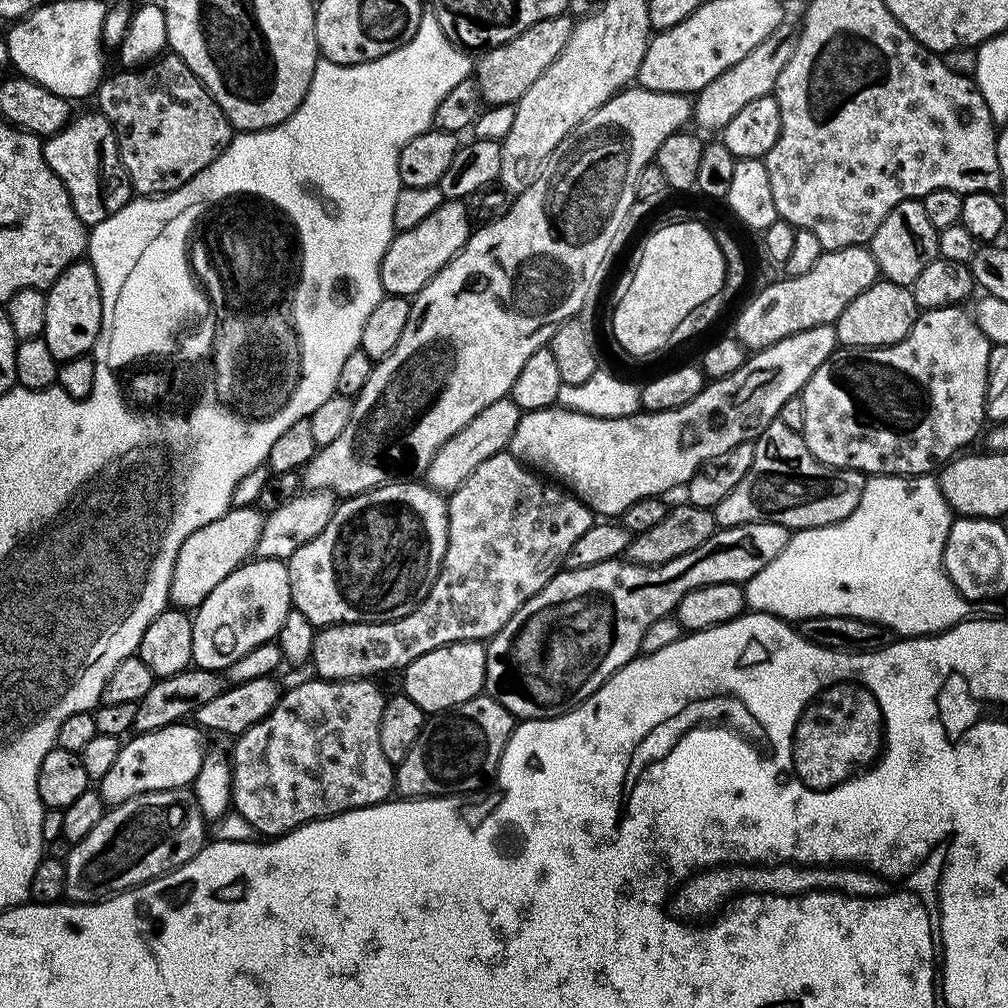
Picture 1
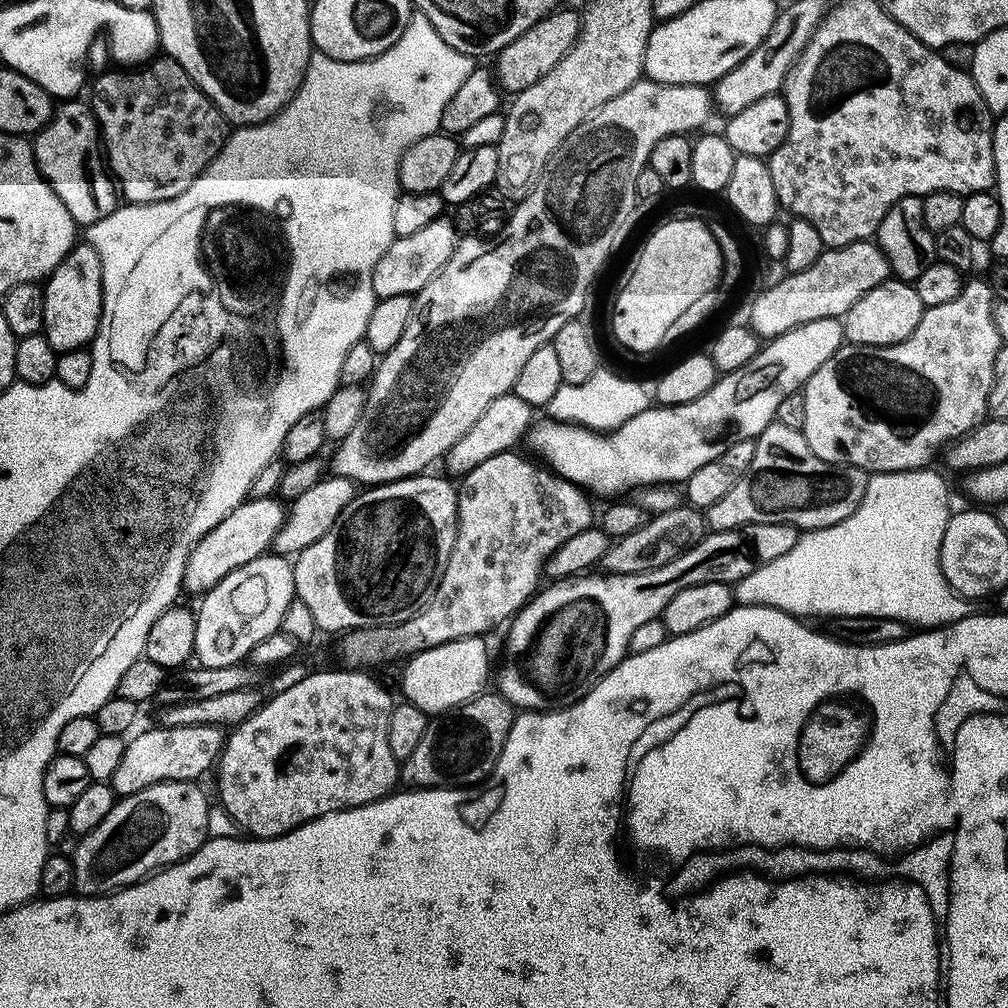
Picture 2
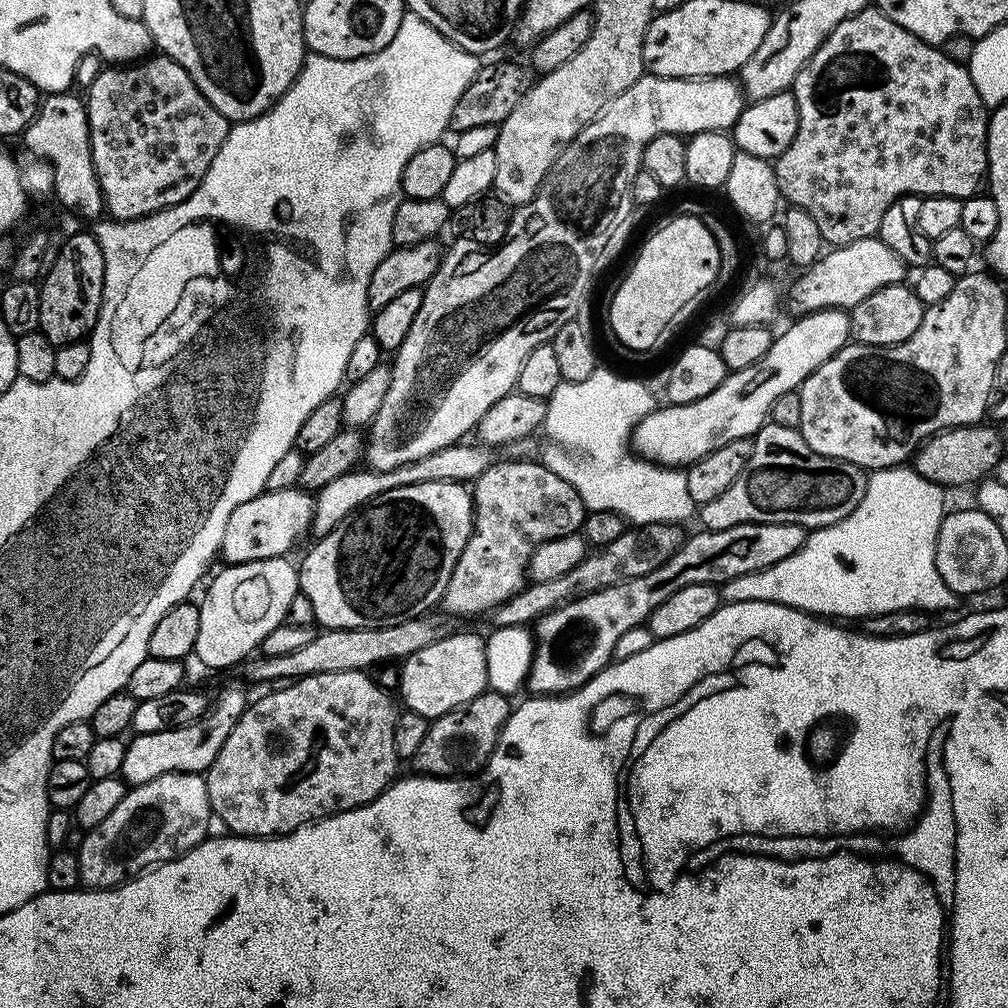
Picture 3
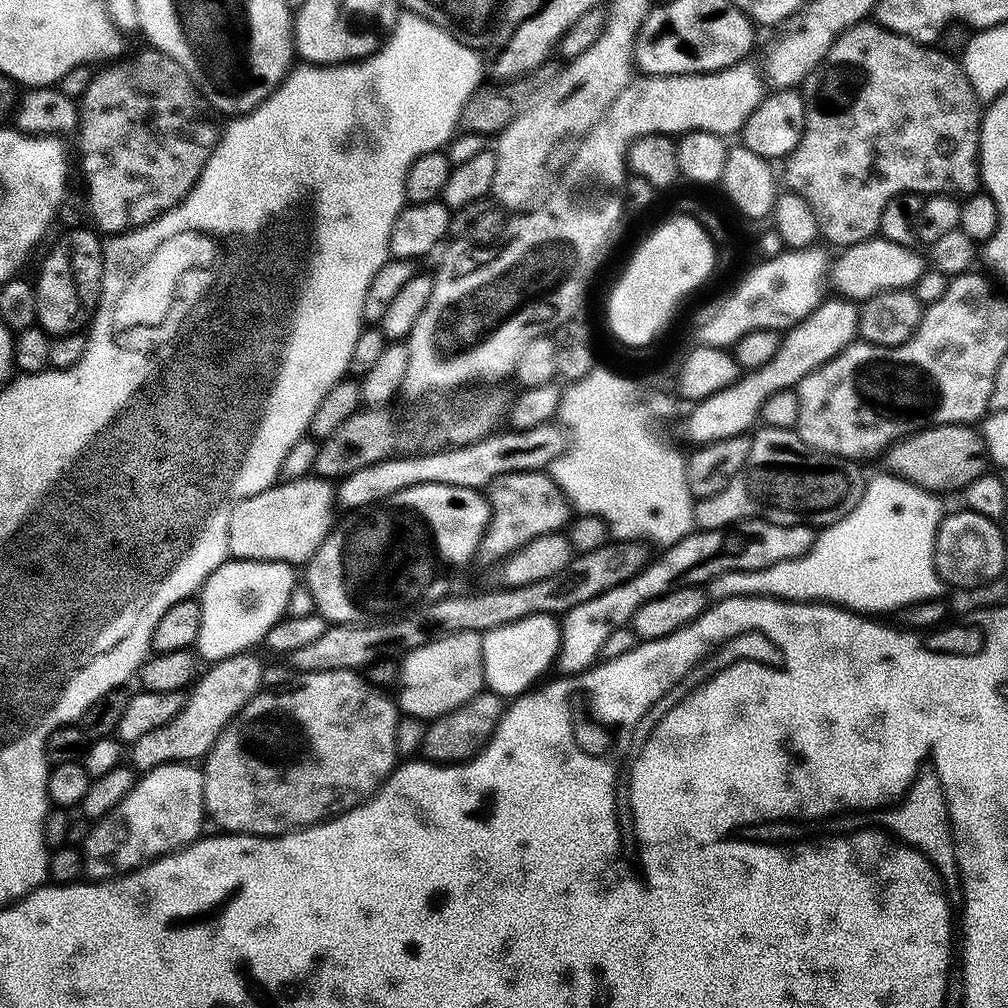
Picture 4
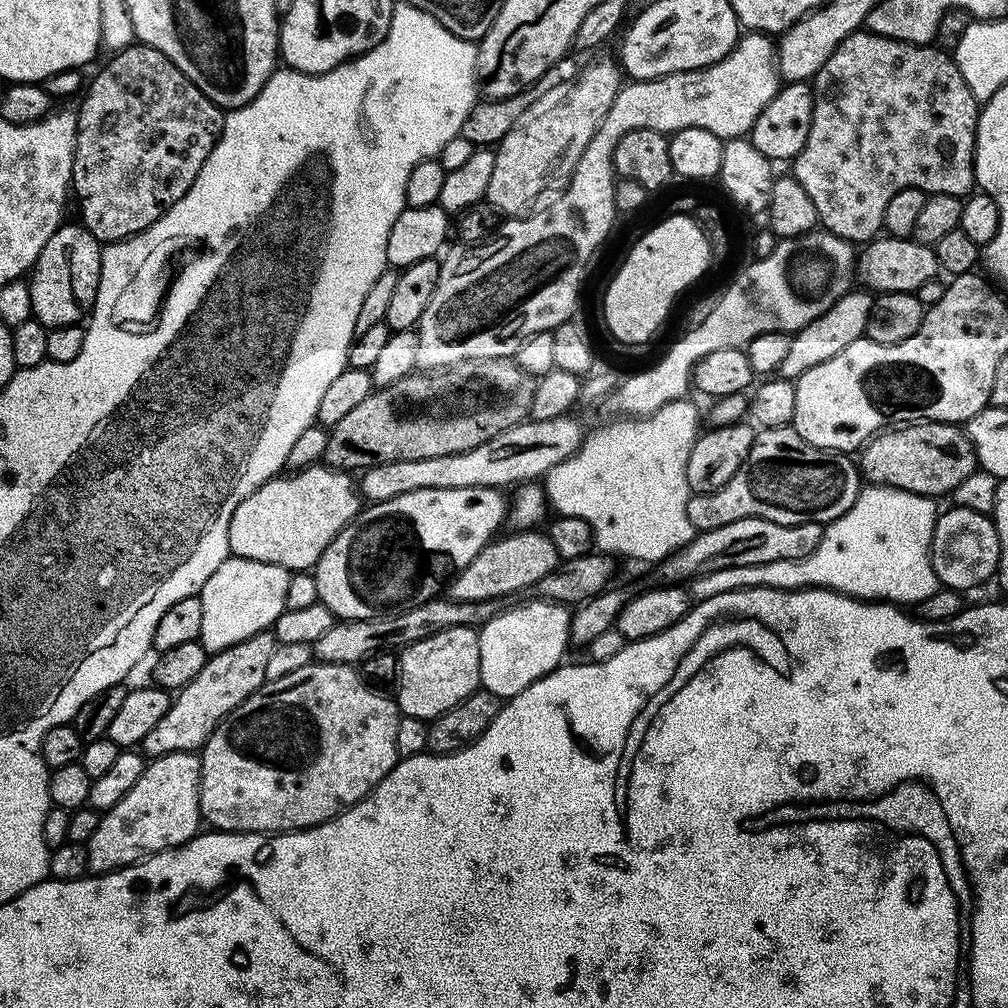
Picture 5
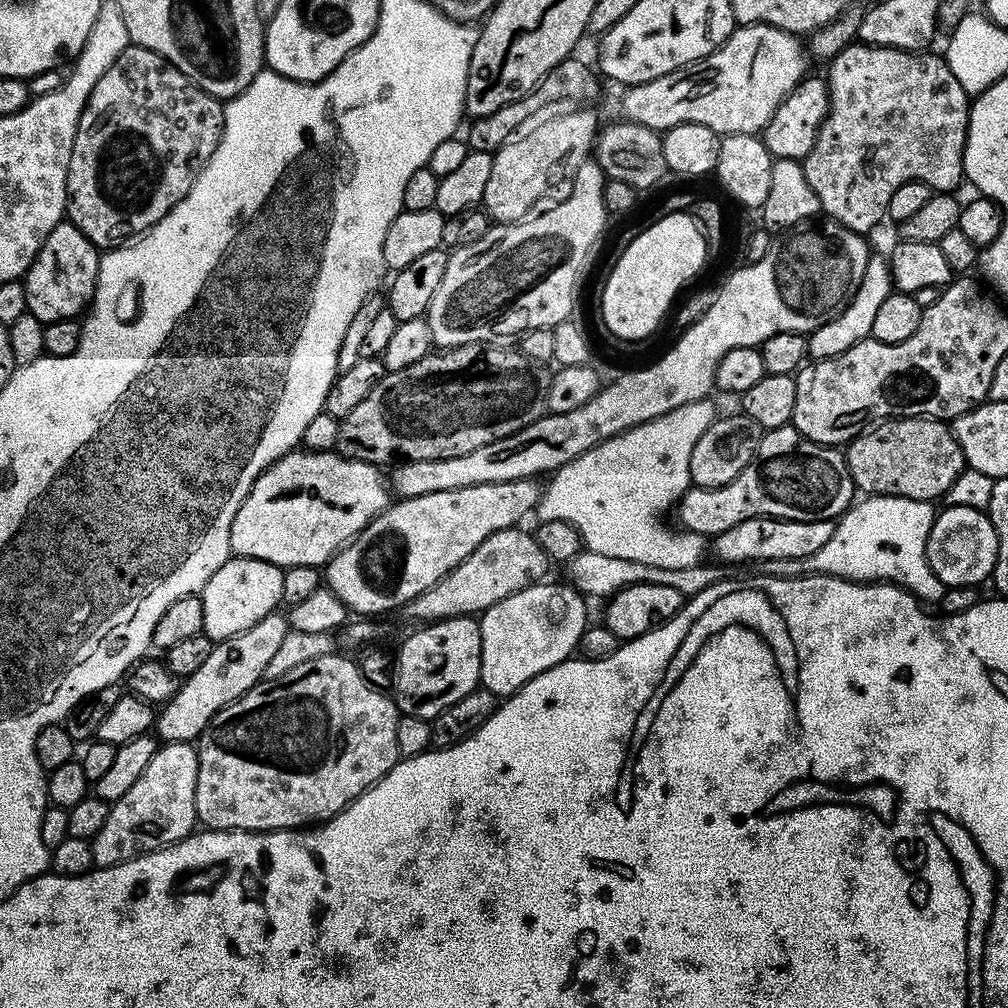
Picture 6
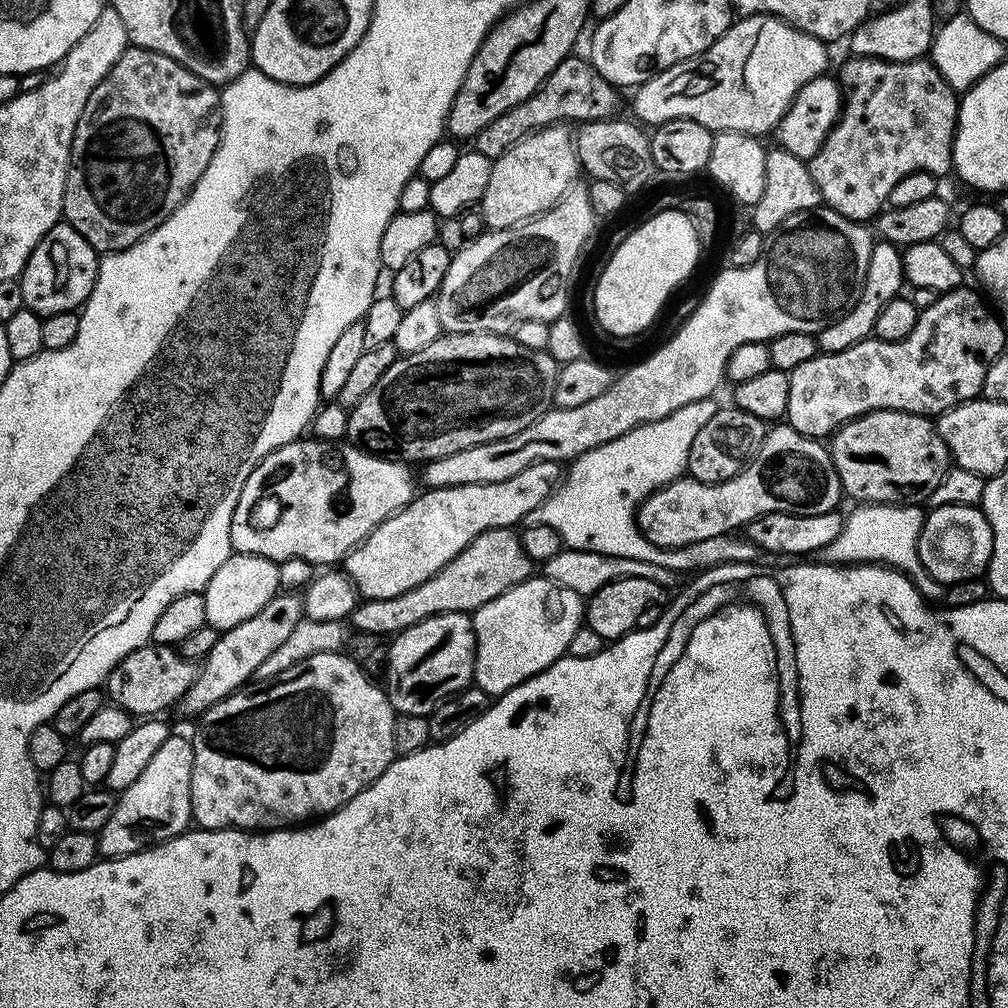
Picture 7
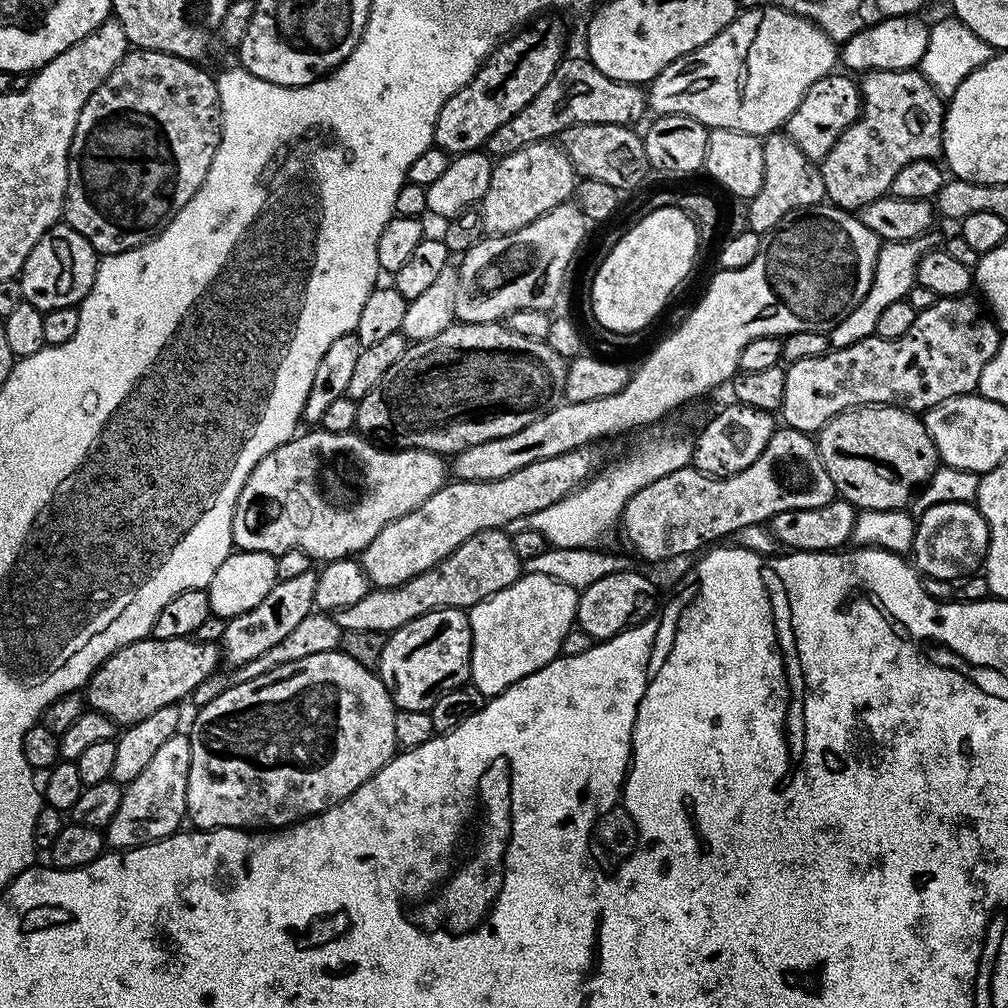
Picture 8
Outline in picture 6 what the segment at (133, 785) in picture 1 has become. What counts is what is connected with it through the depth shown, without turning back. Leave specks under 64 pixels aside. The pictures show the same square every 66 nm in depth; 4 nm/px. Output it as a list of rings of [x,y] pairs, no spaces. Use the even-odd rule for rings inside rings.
[[[277,610],[266,614],[262,622],[254,622],[250,630],[242,630],[242,634],[234,634],[230,638],[213,643],[204,665],[194,670],[194,674],[183,677],[175,694],[157,711],[155,735],[165,744],[191,744],[199,741],[200,735],[204,733],[206,726],[212,723],[218,710],[242,698],[246,690],[265,679],[264,671],[270,663],[270,658],[281,648],[285,633],[285,613]]]

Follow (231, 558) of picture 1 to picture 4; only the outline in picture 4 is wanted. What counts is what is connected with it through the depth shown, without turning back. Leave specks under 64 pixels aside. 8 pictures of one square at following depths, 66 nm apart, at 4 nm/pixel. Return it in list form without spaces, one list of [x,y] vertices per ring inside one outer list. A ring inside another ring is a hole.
[[[305,478],[277,482],[264,492],[246,497],[230,514],[228,547],[231,555],[238,560],[283,560],[293,566],[307,565],[334,527],[332,507],[335,509],[337,504],[333,485],[327,480]]]

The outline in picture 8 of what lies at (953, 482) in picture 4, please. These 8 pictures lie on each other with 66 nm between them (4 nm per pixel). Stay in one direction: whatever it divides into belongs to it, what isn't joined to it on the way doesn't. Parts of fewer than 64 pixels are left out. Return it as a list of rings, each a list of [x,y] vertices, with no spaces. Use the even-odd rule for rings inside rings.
[[[874,404],[839,412],[815,437],[816,449],[834,482],[836,496],[865,512],[904,510],[941,463],[923,419],[906,408]]]

